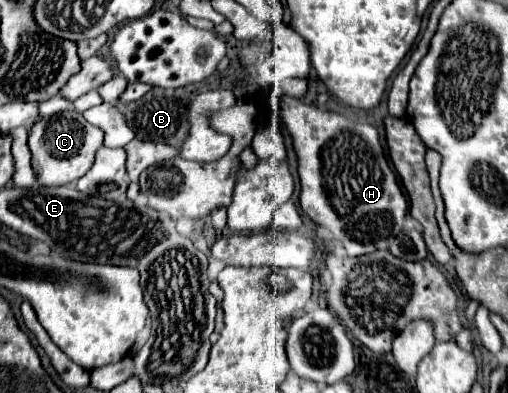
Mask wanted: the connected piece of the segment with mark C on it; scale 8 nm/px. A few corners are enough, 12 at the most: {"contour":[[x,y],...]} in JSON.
{"contour":[[78,111],[30,131],[38,183],[78,181],[104,143]]}

